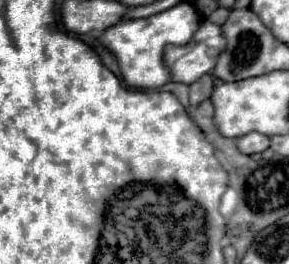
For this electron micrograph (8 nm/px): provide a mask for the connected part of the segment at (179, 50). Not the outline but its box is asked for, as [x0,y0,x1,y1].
[164,20,226,84]

